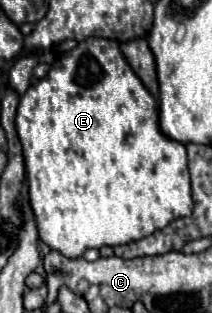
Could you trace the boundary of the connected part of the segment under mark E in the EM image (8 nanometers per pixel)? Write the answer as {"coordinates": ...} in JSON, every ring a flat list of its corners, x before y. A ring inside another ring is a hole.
{"coordinates":[[87,38,79,42,71,52,63,54,59,60,53,62,51,70,45,78,41,78,37,84,29,86,27,92,21,98,21,104,17,108,17,134,23,144,23,158,25,158,25,172,27,172,27,190,29,190,29,202,37,216,39,226,39,238,53,250,59,250,67,258,79,258,87,248,101,248,101,246,119,246,129,244,135,240,141,240,145,236,151,236,155,230,165,228,171,220,189,216,193,212,193,200,191,200,191,182,189,182,189,170,187,170,187,150,184,144,177,140,169,140,161,128,159,128,159,104,149,94,149,90,141,84,141,80,135,76,135,72,129,68,125,56,121,54,117,40,107,38]]}

